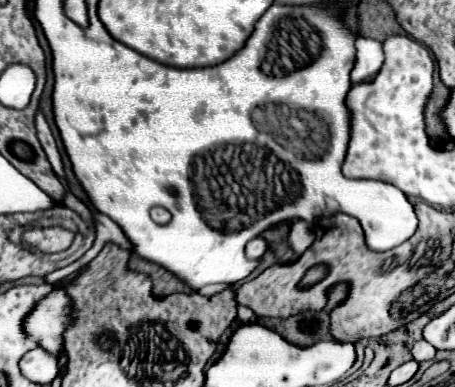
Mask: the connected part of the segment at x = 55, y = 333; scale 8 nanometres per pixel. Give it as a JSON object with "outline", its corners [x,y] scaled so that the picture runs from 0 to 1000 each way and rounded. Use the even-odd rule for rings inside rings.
{"outline":[[[114,734],[110,765],[97,765],[75,786],[75,801],[53,822],[48,853],[97,910],[132,920],[141,910],[141,853],[158,837],[158,775],[145,760],[145,734]]]}

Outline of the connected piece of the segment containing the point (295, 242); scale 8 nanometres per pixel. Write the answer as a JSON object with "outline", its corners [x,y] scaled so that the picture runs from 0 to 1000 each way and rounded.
{"outline":[[[651,568],[651,574],[637,579],[637,594],[633,594],[624,620],[637,636],[637,646],[659,661],[690,625],[690,605],[681,594],[681,579],[673,579],[664,568]]]}

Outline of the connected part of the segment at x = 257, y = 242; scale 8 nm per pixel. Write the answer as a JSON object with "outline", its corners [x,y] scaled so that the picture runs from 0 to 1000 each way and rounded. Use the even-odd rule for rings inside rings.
{"outline":[[[558,615],[558,620],[549,620],[545,630],[541,630],[541,667],[545,672],[563,672],[563,667],[571,667],[585,646],[589,646],[589,636],[593,636],[593,625],[589,620],[580,620],[580,615]]]}

